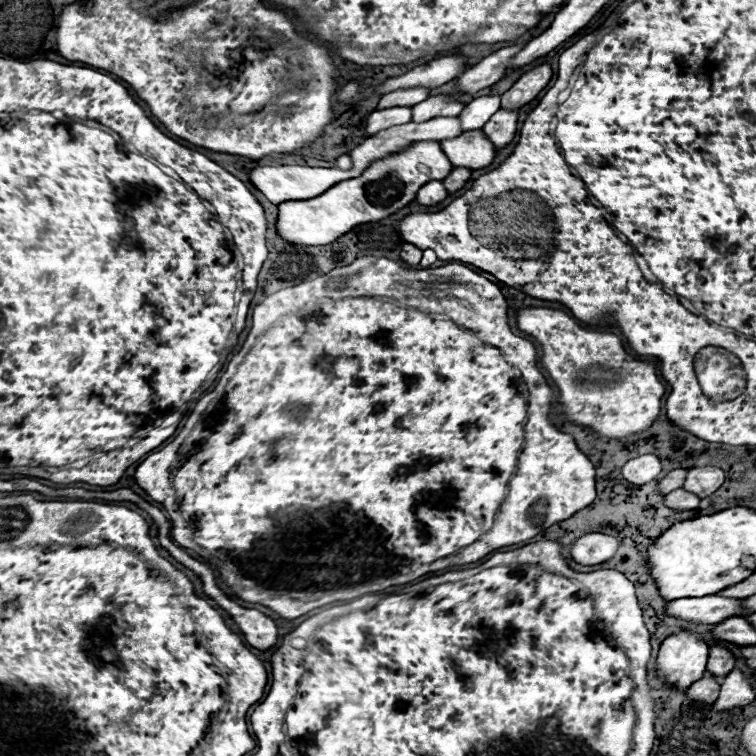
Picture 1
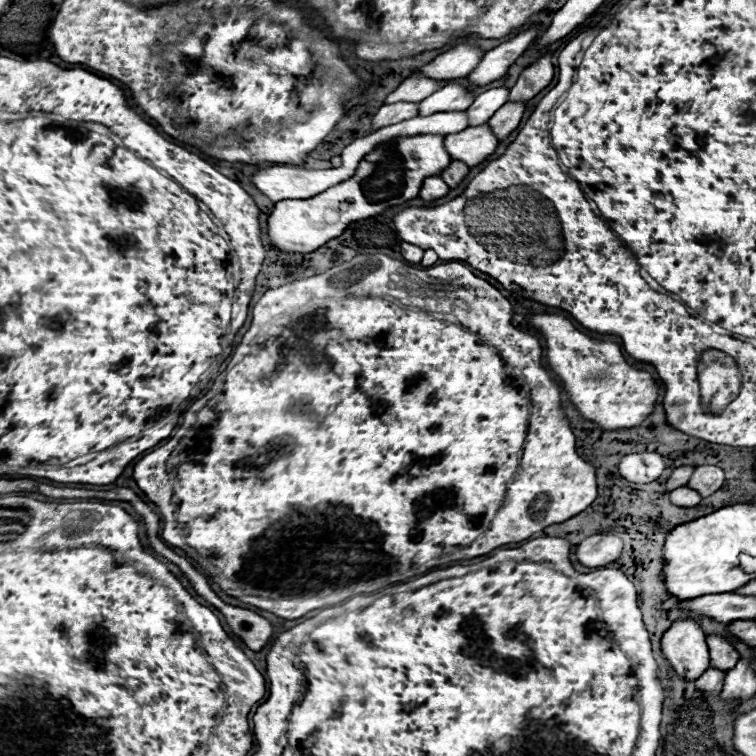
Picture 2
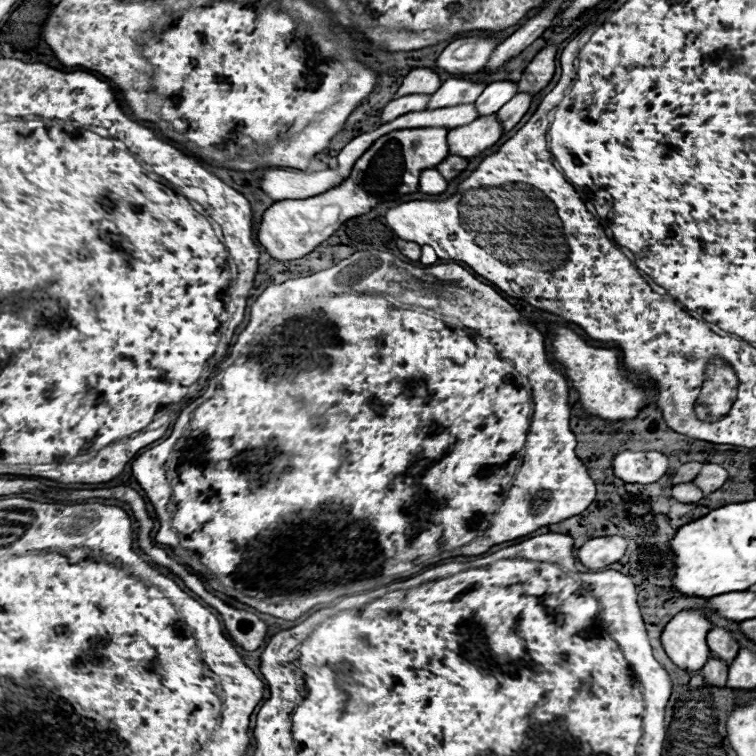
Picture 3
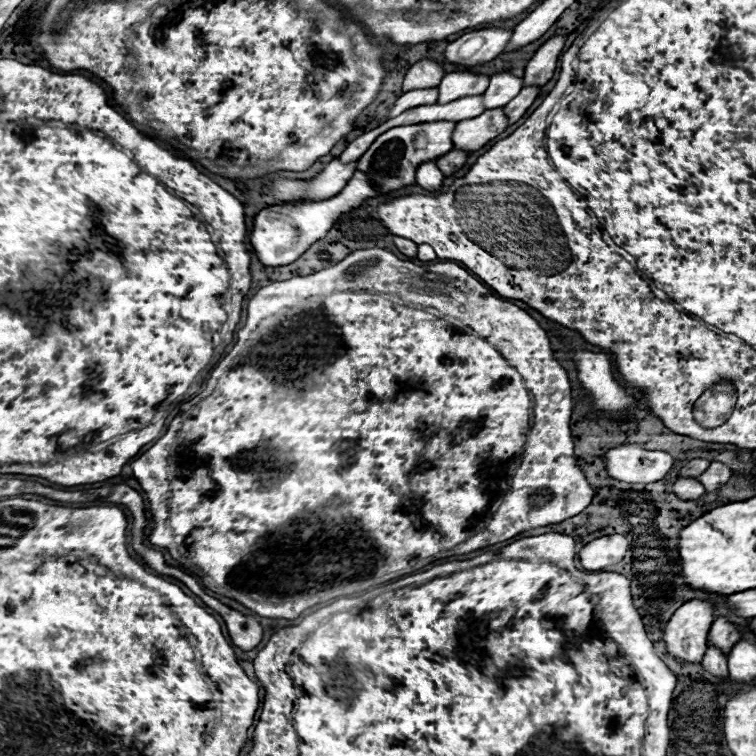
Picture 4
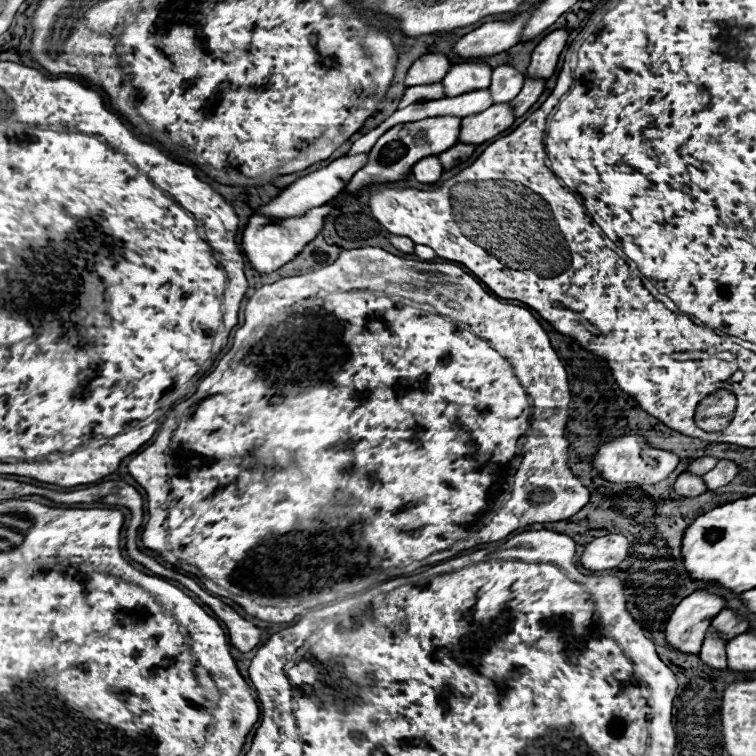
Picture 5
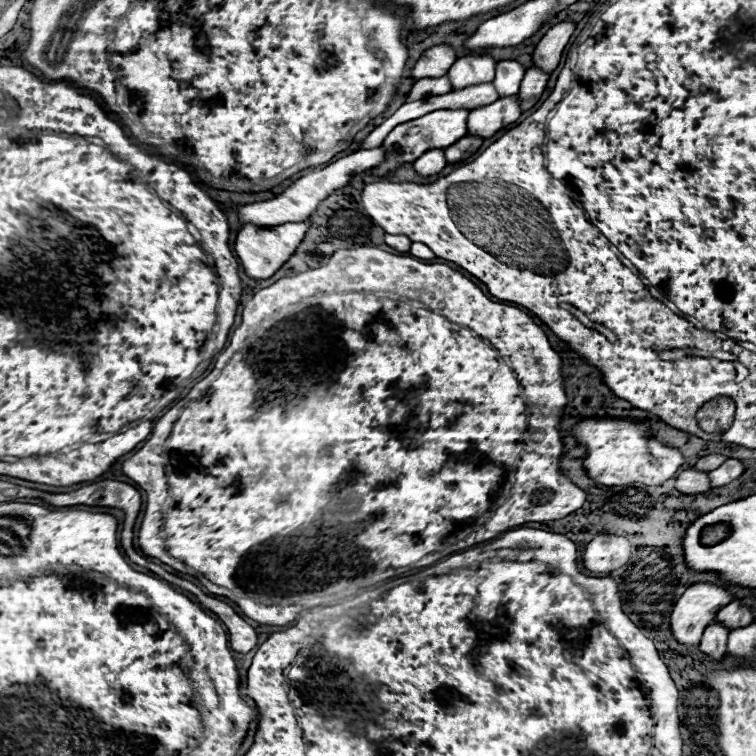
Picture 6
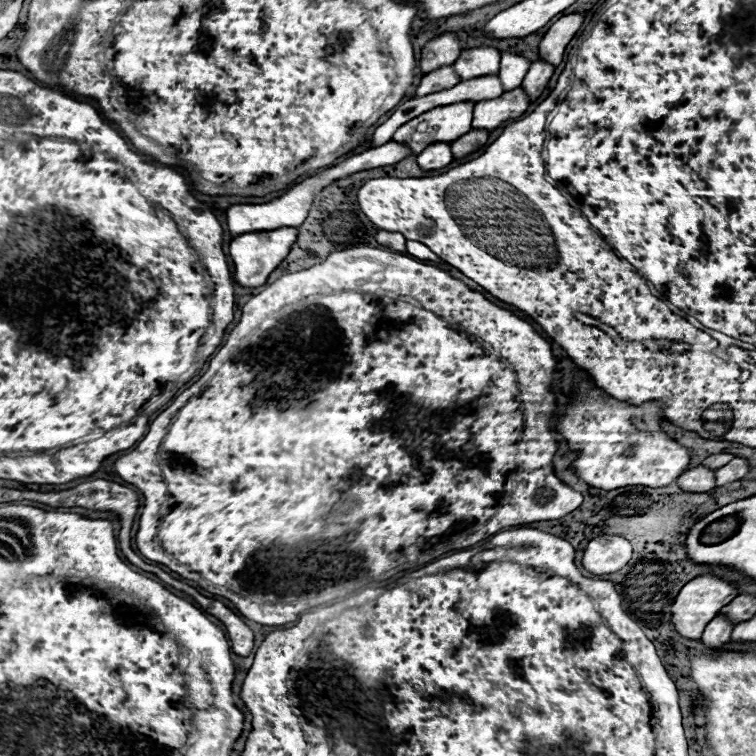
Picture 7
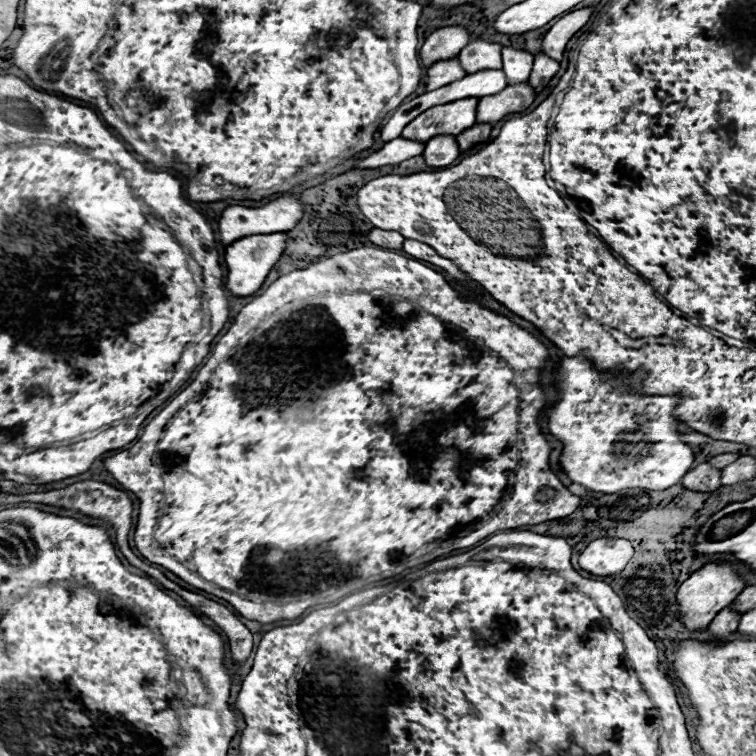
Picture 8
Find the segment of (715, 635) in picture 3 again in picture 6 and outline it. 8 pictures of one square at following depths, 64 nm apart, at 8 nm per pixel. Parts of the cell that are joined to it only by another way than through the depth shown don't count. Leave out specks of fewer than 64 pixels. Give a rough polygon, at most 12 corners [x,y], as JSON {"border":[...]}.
{"border":[[730,602],[716,622],[730,630],[752,624],[752,608]]}

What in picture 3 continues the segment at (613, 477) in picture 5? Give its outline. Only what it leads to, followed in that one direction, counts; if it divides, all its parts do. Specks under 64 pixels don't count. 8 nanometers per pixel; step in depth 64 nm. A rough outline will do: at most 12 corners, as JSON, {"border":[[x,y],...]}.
{"border":[[620,452],[614,474],[652,484],[668,470],[660,452]]}

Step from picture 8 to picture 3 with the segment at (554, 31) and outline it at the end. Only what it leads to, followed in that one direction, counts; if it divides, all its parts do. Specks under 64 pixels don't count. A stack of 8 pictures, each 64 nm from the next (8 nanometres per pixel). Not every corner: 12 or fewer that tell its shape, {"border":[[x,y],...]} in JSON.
{"border":[[556,46],[528,64],[518,94],[538,94],[554,76]]}

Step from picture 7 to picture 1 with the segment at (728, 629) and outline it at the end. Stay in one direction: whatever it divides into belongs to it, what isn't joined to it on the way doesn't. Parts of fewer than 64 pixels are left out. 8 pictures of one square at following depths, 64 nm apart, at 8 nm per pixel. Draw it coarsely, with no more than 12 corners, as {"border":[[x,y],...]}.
{"border":[[710,676],[694,682],[686,696],[692,702],[714,704],[720,682]]}

